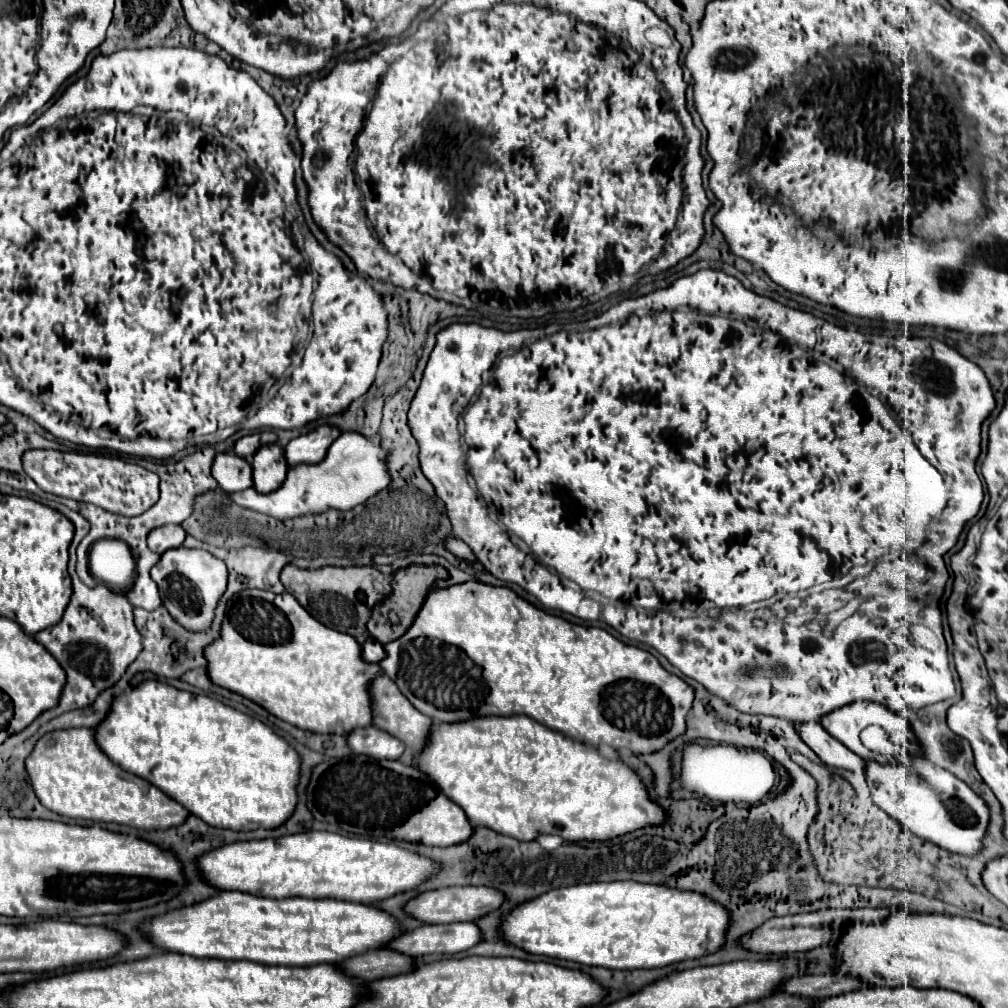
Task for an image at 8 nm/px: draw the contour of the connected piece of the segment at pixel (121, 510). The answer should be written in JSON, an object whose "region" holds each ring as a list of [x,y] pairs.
{"region":[[[28,450],[22,458],[28,476],[56,496],[100,506],[120,516],[138,516],[158,500],[158,476],[138,464],[124,462],[117,455],[62,450]]]}

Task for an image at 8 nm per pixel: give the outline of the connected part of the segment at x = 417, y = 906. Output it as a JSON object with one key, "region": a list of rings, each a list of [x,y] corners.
{"region":[[[438,888],[428,890],[404,904],[404,912],[424,924],[452,924],[452,922],[472,922],[490,910],[498,908],[504,902],[500,892],[492,892],[492,888]]]}

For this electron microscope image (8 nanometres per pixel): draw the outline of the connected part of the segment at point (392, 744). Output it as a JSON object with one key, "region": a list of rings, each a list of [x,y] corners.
{"region":[[[376,726],[358,728],[348,736],[348,744],[354,754],[366,754],[376,760],[398,760],[404,752],[404,744],[398,738]]]}

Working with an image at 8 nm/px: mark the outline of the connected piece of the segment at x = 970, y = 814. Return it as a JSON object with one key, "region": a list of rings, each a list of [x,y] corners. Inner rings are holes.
{"region":[[[918,754],[894,764],[864,760],[864,774],[870,782],[872,802],[916,836],[966,856],[982,850],[982,838],[988,828],[988,806],[972,792],[972,788],[968,788],[948,770]],[[892,768],[900,774],[890,774]]]}

